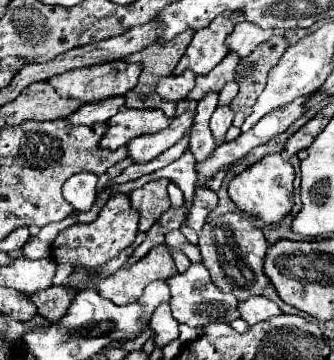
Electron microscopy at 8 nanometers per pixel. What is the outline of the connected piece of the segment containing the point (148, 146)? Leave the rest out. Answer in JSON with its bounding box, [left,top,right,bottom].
[127,110,195,162]

